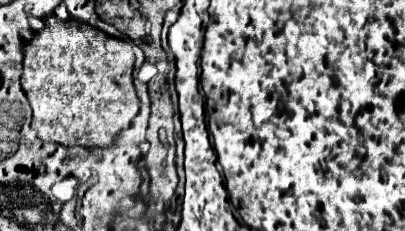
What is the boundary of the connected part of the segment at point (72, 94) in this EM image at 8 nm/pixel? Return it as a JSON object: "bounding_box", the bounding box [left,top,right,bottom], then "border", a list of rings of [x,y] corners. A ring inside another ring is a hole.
{"bounding_box":[22,16,140,148],"border":[[[50,16],[44,20],[46,28],[42,36],[24,48],[24,74],[22,88],[34,110],[32,128],[44,142],[58,142],[62,146],[84,146],[84,148],[106,148],[112,146],[114,138],[126,130],[140,110],[140,100],[132,84],[134,52],[132,46],[120,38],[108,36],[94,26],[76,20],[58,20]]]}

